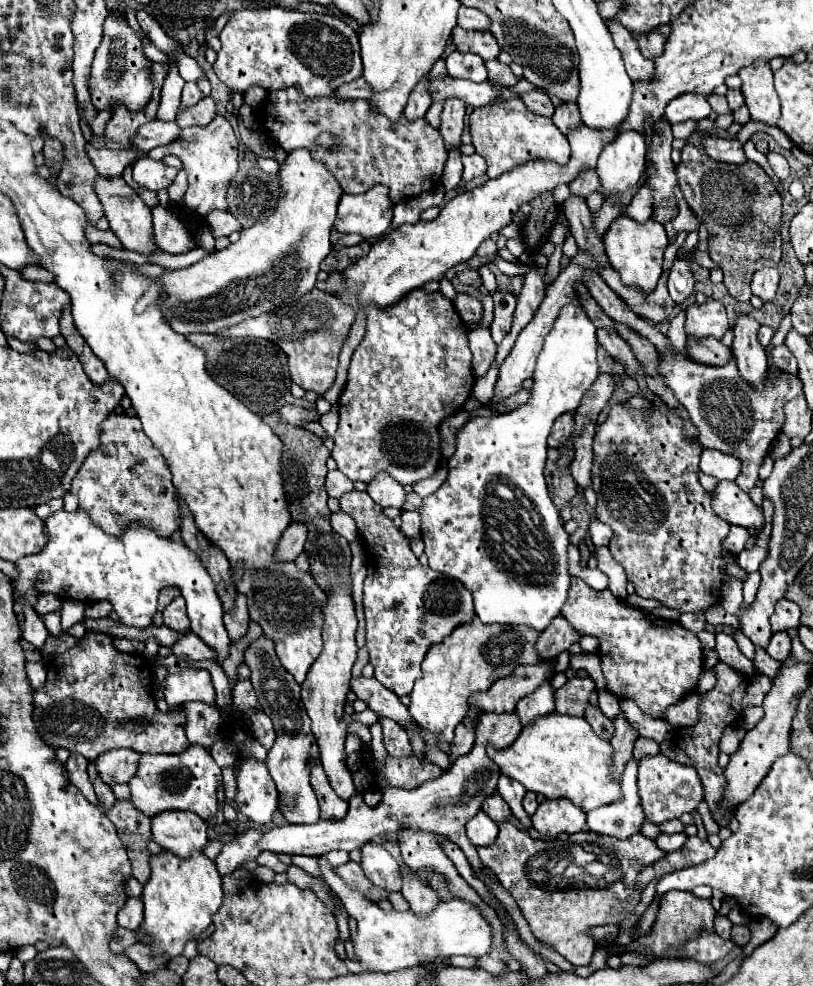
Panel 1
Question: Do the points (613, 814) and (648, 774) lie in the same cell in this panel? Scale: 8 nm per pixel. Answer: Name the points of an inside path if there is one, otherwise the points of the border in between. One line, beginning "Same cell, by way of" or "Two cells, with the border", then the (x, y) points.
Two cells, with the border (638, 762), (638, 796), (640, 797), (642, 812), (645, 814), (646, 820)

